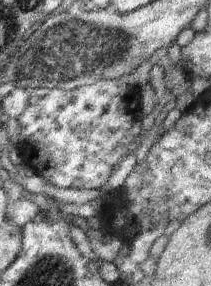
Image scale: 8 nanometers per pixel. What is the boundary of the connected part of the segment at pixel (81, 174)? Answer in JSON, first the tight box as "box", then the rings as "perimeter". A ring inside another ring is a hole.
{"box":[17,78,141,189],"perimeter":[[[119,78],[114,80],[99,80],[93,85],[84,85],[77,89],[69,91],[59,89],[47,89],[38,87],[30,90],[29,105],[25,108],[24,112],[17,118],[19,121],[19,140],[22,143],[18,144],[19,152],[25,160],[25,164],[30,166],[30,169],[35,173],[41,174],[46,180],[57,187],[63,189],[103,189],[103,186],[108,185],[108,179],[111,176],[113,168],[120,162],[123,156],[127,155],[129,151],[127,146],[130,142],[133,142],[135,138],[139,136],[141,131],[140,122],[140,92],[139,89],[128,85],[125,78]]]}

